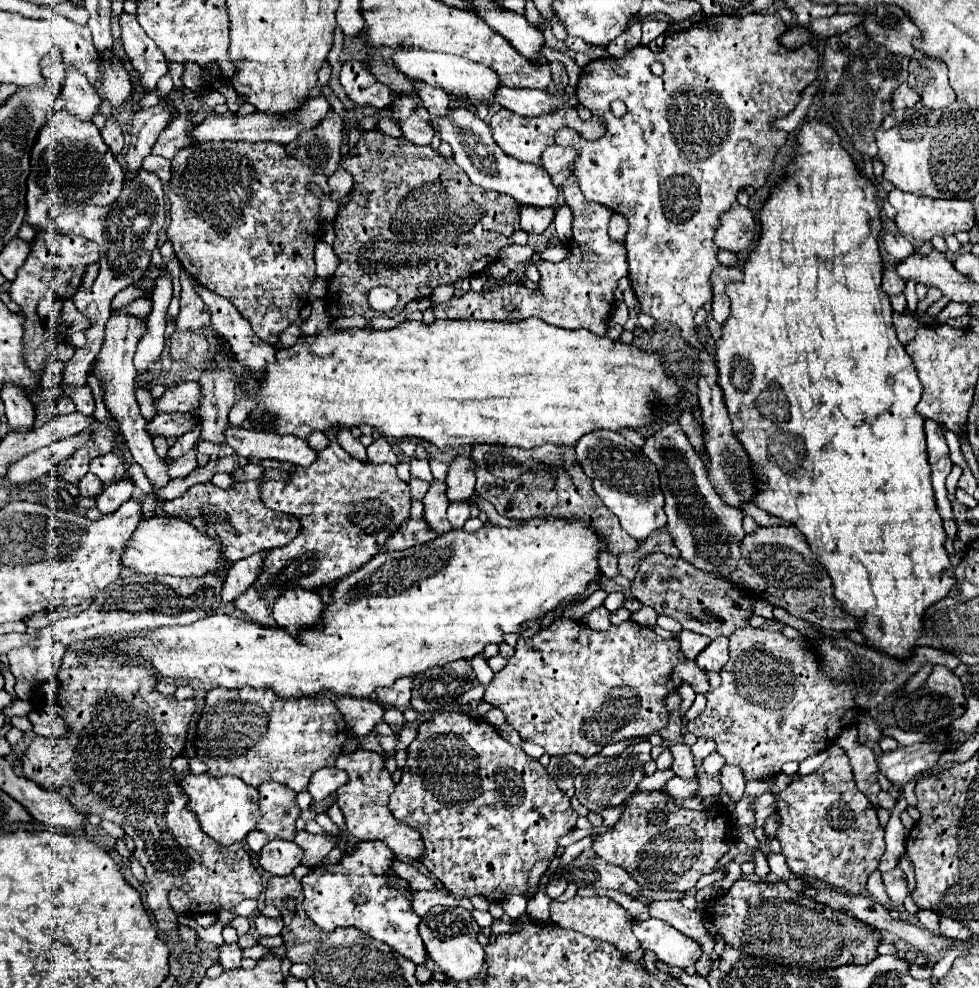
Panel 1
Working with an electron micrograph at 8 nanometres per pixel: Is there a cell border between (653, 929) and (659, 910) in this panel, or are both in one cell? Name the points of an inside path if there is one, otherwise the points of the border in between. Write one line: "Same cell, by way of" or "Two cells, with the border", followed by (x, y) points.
Two cells, with the border (651, 917), (663, 920), (663, 922), (676, 928), (681, 934), (697, 942), (701, 947), (702, 953)

